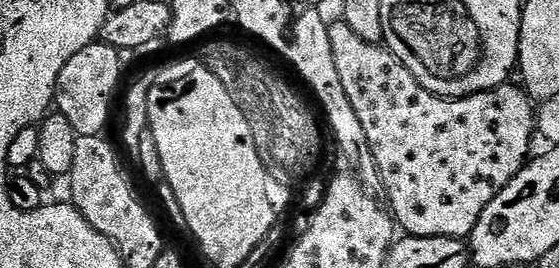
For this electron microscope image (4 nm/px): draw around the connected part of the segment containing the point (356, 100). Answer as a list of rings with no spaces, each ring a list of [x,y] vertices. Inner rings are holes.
[[[341,19],[335,21],[336,23],[333,22],[330,25],[332,59],[336,59],[336,71],[340,71],[340,83],[348,95],[348,103],[352,103],[352,111],[356,111],[356,119],[360,119],[360,127],[364,127],[364,135],[368,135],[372,159],[378,168],[378,180],[381,188],[386,188],[387,198],[385,197],[385,200],[388,202],[389,212],[392,214],[397,228],[403,234],[411,237],[469,238],[480,219],[480,215],[484,215],[484,207],[488,207],[488,203],[492,203],[492,199],[496,199],[500,190],[508,187],[510,180],[522,170],[523,165],[531,156],[530,140],[536,137],[535,102],[531,100],[524,88],[518,85],[516,87],[514,83],[507,83],[483,93],[474,93],[471,97],[437,97],[415,79],[412,71],[408,71],[408,67],[404,67],[404,63],[400,63],[400,59],[396,59],[396,55],[390,52],[385,44],[364,43],[364,39],[360,39],[360,35],[356,35],[356,31],[352,31],[352,27],[348,27],[345,21]]]

